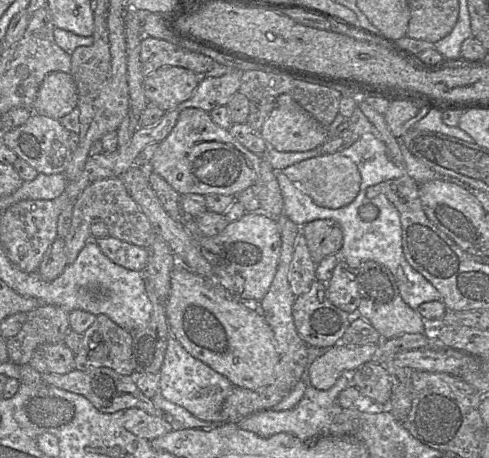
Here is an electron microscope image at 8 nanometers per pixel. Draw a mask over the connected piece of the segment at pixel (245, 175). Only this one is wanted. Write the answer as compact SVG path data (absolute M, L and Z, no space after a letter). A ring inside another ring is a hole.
M186 108L172 131L158 144L147 170L160 175L181 196L195 193L236 197L243 190L253 188L260 164L261 156L241 145L229 130L214 123L208 112Z

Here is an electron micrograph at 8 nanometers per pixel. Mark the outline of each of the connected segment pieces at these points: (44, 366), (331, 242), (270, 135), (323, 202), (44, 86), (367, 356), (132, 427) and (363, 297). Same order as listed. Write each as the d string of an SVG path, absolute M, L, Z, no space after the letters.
M61 342L39 346L28 364L41 374L66 374L75 369L74 359L75 353Z
M319 219L301 227L313 262L317 265L325 257L336 255L343 245L341 226L331 219Z
M288 94L277 97L276 107L264 121L260 134L269 148L279 152L310 151L322 146L329 136L327 129Z
M340 153L321 154L291 165L281 171L321 207L338 209L352 203L360 191L361 175L357 165Z
M53 71L42 81L34 105L34 114L60 119L77 107L77 87L70 73Z
M377 344L365 346L335 345L316 358L309 366L308 373L312 386L327 391L347 371L354 371L372 361L378 349Z
M139 408L126 409L122 423L126 430L149 441L173 430L165 417L150 415Z
M374 260L365 261L357 268L356 278L360 296L356 315L368 321L383 340L401 337L404 334L424 334L425 320L417 310L403 301L395 278L387 267Z

